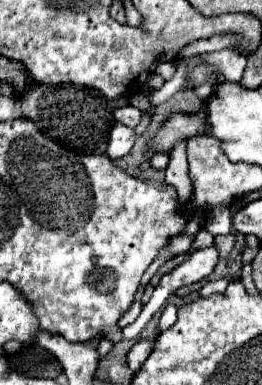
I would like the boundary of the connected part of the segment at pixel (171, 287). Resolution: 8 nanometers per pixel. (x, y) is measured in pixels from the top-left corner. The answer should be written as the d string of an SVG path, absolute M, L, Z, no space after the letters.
M209 247L209 249L201 249L201 251L193 251L193 255L189 259L185 259L179 267L175 267L173 271L165 273L159 281L159 285L155 287L149 303L143 307L141 315L122 329L123 339L133 341L139 339L139 333L143 331L143 327L153 319L153 315L165 305L165 299L175 293L179 287L185 285L193 285L201 279L205 279L207 275L211 275L213 267L217 265L217 249Z

